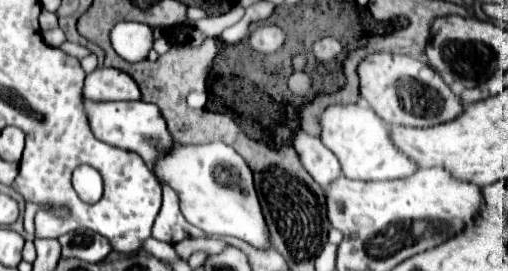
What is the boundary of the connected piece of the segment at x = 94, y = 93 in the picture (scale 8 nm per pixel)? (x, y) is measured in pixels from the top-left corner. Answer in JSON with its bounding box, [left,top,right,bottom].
[84,66,140,100]

